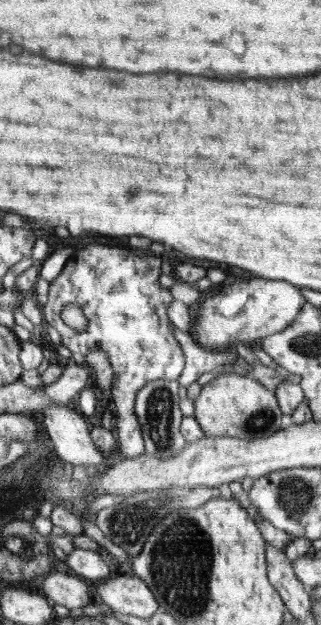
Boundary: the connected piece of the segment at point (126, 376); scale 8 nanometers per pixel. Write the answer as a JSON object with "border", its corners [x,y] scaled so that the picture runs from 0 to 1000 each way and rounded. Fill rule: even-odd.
{"border":[[[271,392],[265,398],[252,398],[240,405],[224,406],[202,421],[196,434],[184,437],[184,443],[174,443],[165,446],[165,450],[159,450],[146,472],[150,480],[131,491],[140,522],[159,520],[159,523],[171,523],[171,526],[178,526],[184,536],[190,538],[193,550],[209,555],[215,562],[224,565],[252,565],[252,568],[268,570],[287,562],[296,562],[296,557],[315,557],[315,560],[327,562],[327,566],[340,570],[340,579],[346,579],[346,590],[352,594],[352,610],[346,619],[340,621],[340,627],[349,630],[349,640],[340,648],[346,648],[352,667],[364,674],[358,683],[364,686],[368,706],[364,722],[355,726],[355,731],[368,731],[374,734],[421,734],[421,731],[445,728],[445,725],[455,722],[452,701],[442,696],[442,677],[433,674],[430,661],[424,658],[424,637],[430,634],[433,624],[455,613],[464,613],[464,610],[483,610],[483,606],[514,606],[533,610],[545,606],[555,608],[558,602],[564,602],[570,594],[576,594],[576,562],[561,552],[558,533],[551,531],[551,526],[545,526],[539,517],[533,517],[533,510],[526,510],[526,504],[520,501],[520,493],[526,493],[526,486],[533,486],[533,483],[542,480],[542,475],[536,469],[520,466],[520,462],[508,462],[508,459],[495,456],[495,437],[502,437],[502,414],[489,414],[489,411],[452,411],[452,408],[433,408],[433,405],[421,402],[421,397],[414,397],[414,402],[402,402],[402,398],[371,398],[371,395],[327,395],[327,392]],[[202,488],[243,488],[252,491],[265,507],[271,507],[271,526],[243,530],[206,520],[196,512],[190,512],[190,498],[196,498]]]}

